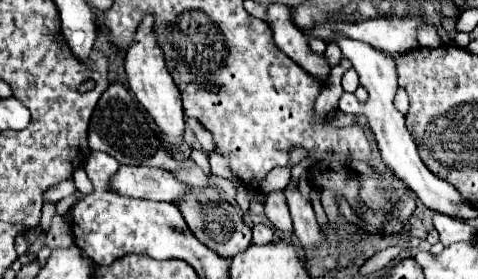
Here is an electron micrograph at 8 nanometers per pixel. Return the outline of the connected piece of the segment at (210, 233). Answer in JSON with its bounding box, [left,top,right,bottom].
[175,187,251,259]

